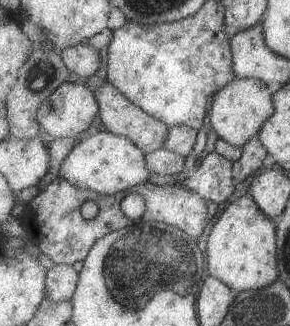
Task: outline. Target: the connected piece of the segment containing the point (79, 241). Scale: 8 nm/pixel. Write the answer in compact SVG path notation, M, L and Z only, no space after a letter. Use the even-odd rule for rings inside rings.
M58 176L49 186L39 191L38 197L30 203L30 211L28 211L28 219L32 223L30 229L34 229L34 223L36 223L36 229L42 235L42 237L34 237L34 241L38 241L37 247L55 264L74 265L78 261L85 261L97 240L113 231L131 226L135 222L127 218L120 207L124 196L123 192L102 195L96 190L85 190L70 183L66 178ZM86 201L93 201L98 205L98 214L91 220L82 215L82 205Z

